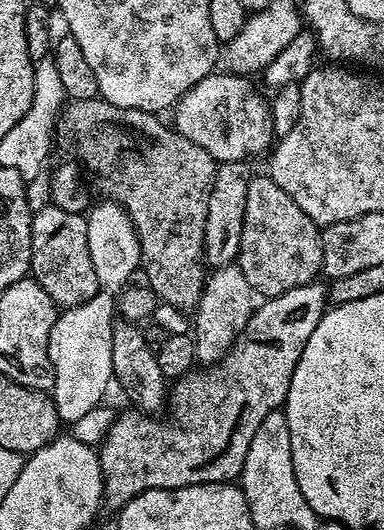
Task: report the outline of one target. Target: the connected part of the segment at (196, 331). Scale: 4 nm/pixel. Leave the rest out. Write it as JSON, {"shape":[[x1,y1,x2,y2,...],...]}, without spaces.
{"shape":[[238,264,225,265,223,269,213,270,207,276,202,298,198,301,192,317,192,336,197,360,206,367,219,361,234,346,234,340,246,330,255,308,255,291]]}

